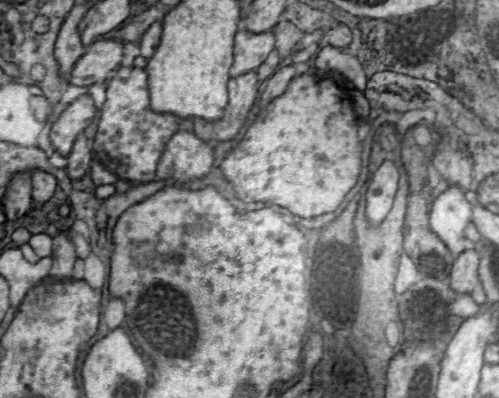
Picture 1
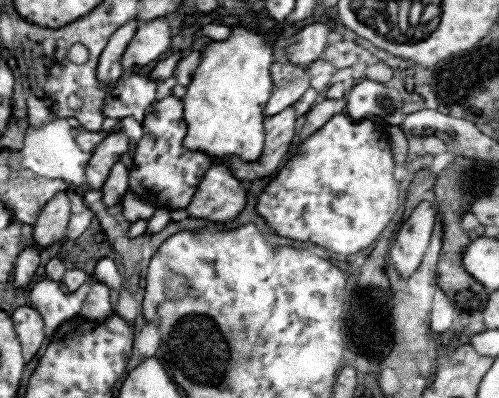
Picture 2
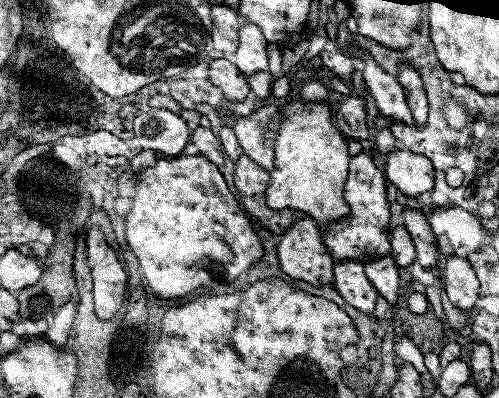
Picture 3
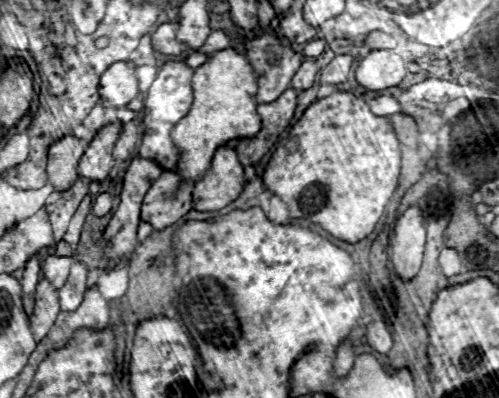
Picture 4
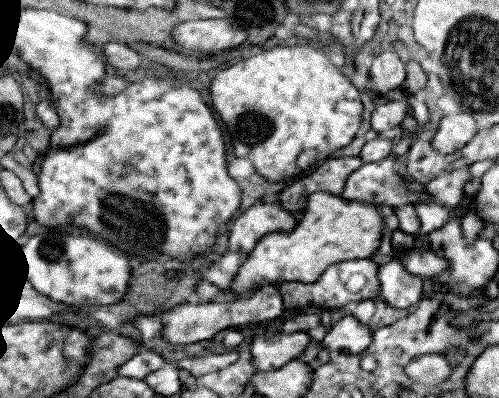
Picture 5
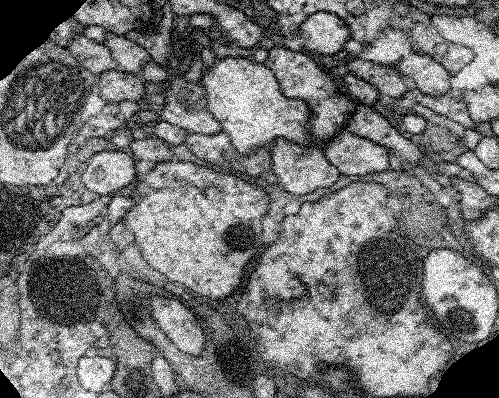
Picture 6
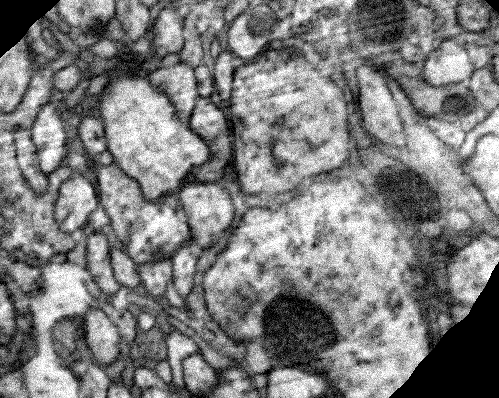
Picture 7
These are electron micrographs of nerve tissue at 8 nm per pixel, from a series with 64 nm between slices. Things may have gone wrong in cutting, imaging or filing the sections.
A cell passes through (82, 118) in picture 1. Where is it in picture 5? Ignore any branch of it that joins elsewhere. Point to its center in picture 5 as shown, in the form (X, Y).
(272, 351)

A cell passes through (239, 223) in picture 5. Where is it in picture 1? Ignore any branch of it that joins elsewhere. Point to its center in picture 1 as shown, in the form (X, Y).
(187, 159)

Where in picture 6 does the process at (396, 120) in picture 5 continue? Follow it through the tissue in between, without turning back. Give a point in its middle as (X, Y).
(152, 150)

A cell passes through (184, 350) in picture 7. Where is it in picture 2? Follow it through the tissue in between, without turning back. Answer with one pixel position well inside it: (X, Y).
(54, 307)

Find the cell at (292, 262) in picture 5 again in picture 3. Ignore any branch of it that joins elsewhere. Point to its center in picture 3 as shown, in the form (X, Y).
(310, 165)

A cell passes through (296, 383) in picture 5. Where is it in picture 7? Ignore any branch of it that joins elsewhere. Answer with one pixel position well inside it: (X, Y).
(103, 337)

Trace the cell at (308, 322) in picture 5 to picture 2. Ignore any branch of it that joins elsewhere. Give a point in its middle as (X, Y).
(114, 190)

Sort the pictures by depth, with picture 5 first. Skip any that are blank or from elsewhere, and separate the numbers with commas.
5, 4, 6, 3, 7, 2, 1

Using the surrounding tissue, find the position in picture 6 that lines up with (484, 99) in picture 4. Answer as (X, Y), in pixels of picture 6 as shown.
(39, 257)

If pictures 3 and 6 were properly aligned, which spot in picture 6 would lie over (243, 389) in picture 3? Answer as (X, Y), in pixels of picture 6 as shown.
(344, 306)

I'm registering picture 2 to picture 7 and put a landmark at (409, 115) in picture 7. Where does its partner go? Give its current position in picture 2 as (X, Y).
(428, 270)

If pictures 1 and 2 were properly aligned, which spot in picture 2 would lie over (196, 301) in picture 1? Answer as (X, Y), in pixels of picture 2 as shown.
(229, 335)

